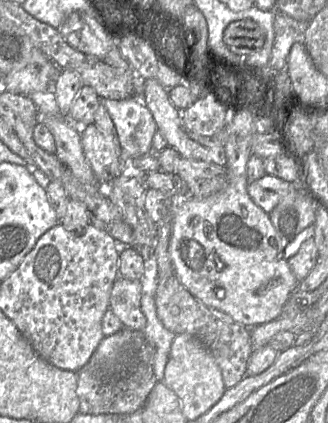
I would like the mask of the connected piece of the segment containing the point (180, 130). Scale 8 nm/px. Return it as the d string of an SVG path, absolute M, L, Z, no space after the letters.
M156 78L143 80L142 100L150 110L157 128L164 134L168 146L178 151L181 157L226 166L227 159L224 146L211 137L196 135L188 131L182 121L182 110L171 103L168 90Z

